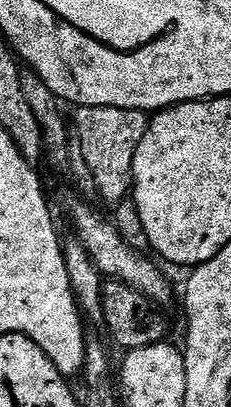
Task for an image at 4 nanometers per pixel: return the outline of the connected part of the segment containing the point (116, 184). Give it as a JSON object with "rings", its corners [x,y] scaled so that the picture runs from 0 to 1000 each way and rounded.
{"rings":[[[325,263],[316,332],[351,342],[355,383],[403,425],[424,486],[494,504],[571,477],[567,418],[593,386],[593,356],[628,337],[645,283],[593,268],[489,268],[485,263]]]}

